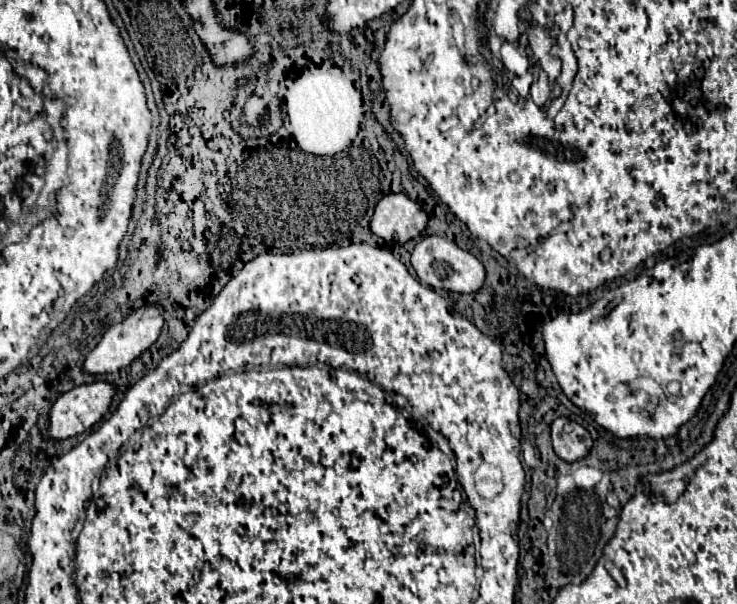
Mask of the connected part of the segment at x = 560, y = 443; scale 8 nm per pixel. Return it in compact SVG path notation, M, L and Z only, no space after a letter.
M559 417L553 421L551 439L553 439L555 455L567 463L585 459L593 447L587 429L583 429L579 423L569 421L567 417Z

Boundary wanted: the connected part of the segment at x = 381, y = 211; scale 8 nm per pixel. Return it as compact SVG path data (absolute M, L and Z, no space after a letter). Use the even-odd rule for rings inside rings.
M391 193L377 203L369 229L385 241L407 243L421 235L427 219L429 217L419 203L403 193Z

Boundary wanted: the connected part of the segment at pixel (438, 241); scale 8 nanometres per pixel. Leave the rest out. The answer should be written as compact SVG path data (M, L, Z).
M423 237L411 253L411 265L417 277L433 289L447 289L455 293L477 293L485 281L485 267L477 257L459 249L453 241L443 237Z

